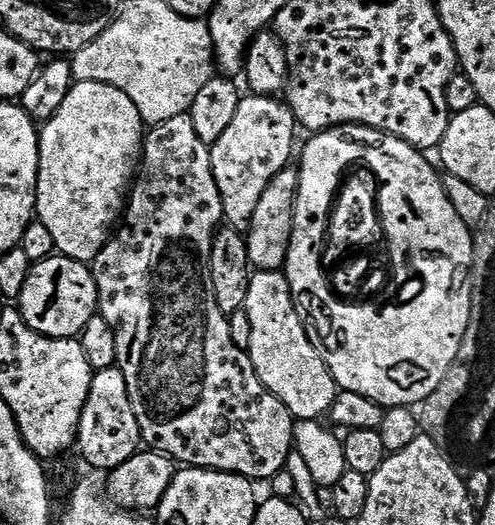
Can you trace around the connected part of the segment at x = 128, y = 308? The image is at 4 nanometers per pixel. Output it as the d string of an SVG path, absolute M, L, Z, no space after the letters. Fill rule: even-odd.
M189 114L172 117L172 121L164 121L160 125L149 128L145 132L140 156L140 166L128 195L124 218L120 226L111 234L104 249L95 257L92 270L96 289L98 290L98 310L112 325L116 333L116 366L124 373L124 381L128 385L128 397L132 401L132 413L136 413L136 421L140 425L142 442L147 448L160 451L164 455L186 467L205 467L207 471L233 471L251 481L269 481L276 473L287 470L286 463L295 450L294 424L296 422L285 405L272 394L260 381L256 369L252 365L249 354L232 341L230 320L216 305L216 297L210 291L210 258L212 257L212 241L219 227L223 226L222 198L220 189L216 189L216 177L212 173L210 147L200 141L196 133L196 125L192 125Z

